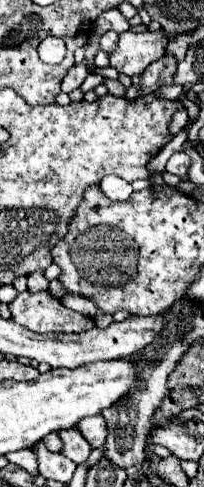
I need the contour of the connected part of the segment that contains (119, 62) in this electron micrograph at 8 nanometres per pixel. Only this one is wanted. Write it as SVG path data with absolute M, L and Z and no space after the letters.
M162 29L156 33L126 31L120 35L120 43L116 51L110 55L110 65L130 77L140 75L152 61L168 53L166 47L170 41L174 41L174 37L176 35L166 35Z

